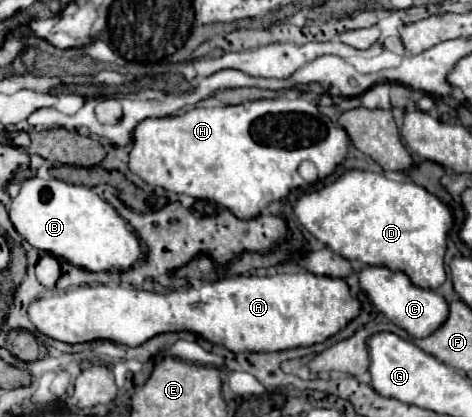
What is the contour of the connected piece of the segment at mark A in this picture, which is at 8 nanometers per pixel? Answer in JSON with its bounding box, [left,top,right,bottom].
[29,272,361,352]

